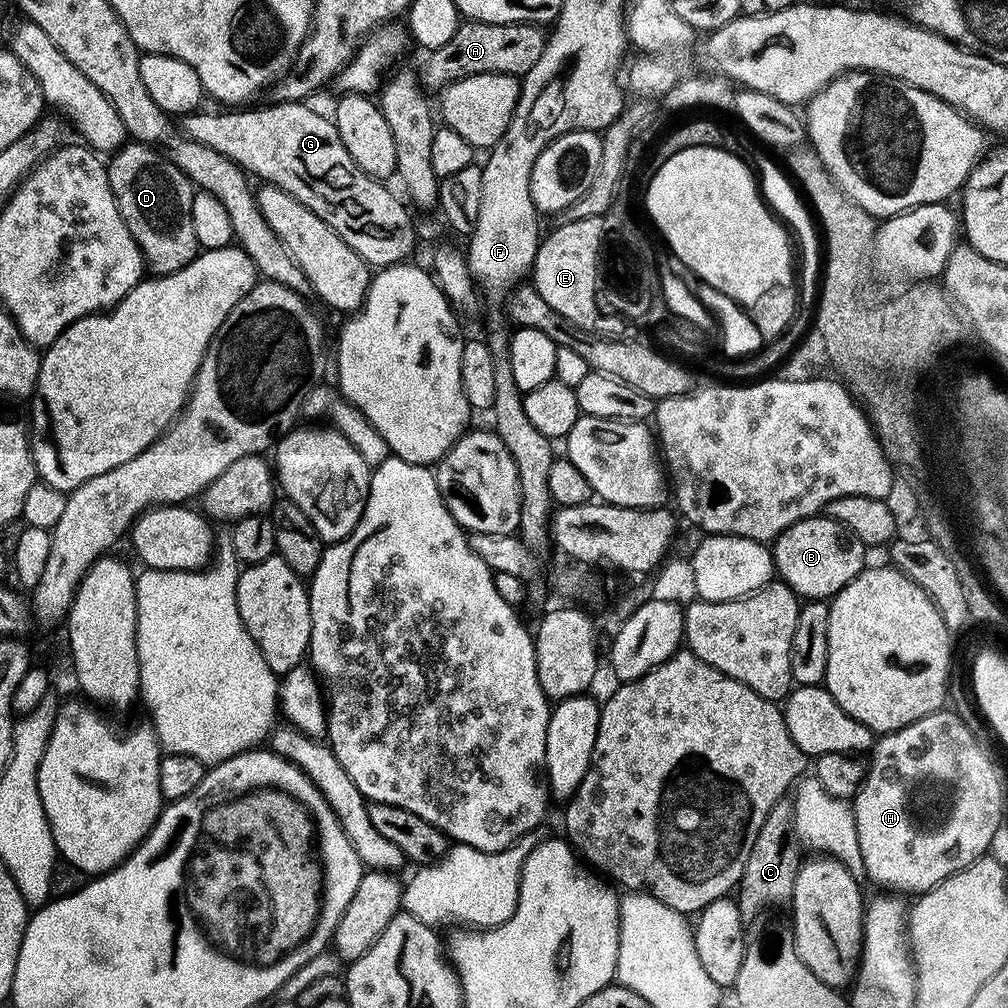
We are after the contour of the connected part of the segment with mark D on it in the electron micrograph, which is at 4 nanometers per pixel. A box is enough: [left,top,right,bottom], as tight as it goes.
[106,142,198,274]

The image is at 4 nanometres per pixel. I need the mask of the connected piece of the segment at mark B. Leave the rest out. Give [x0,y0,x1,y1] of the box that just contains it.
[774,516,866,601]

